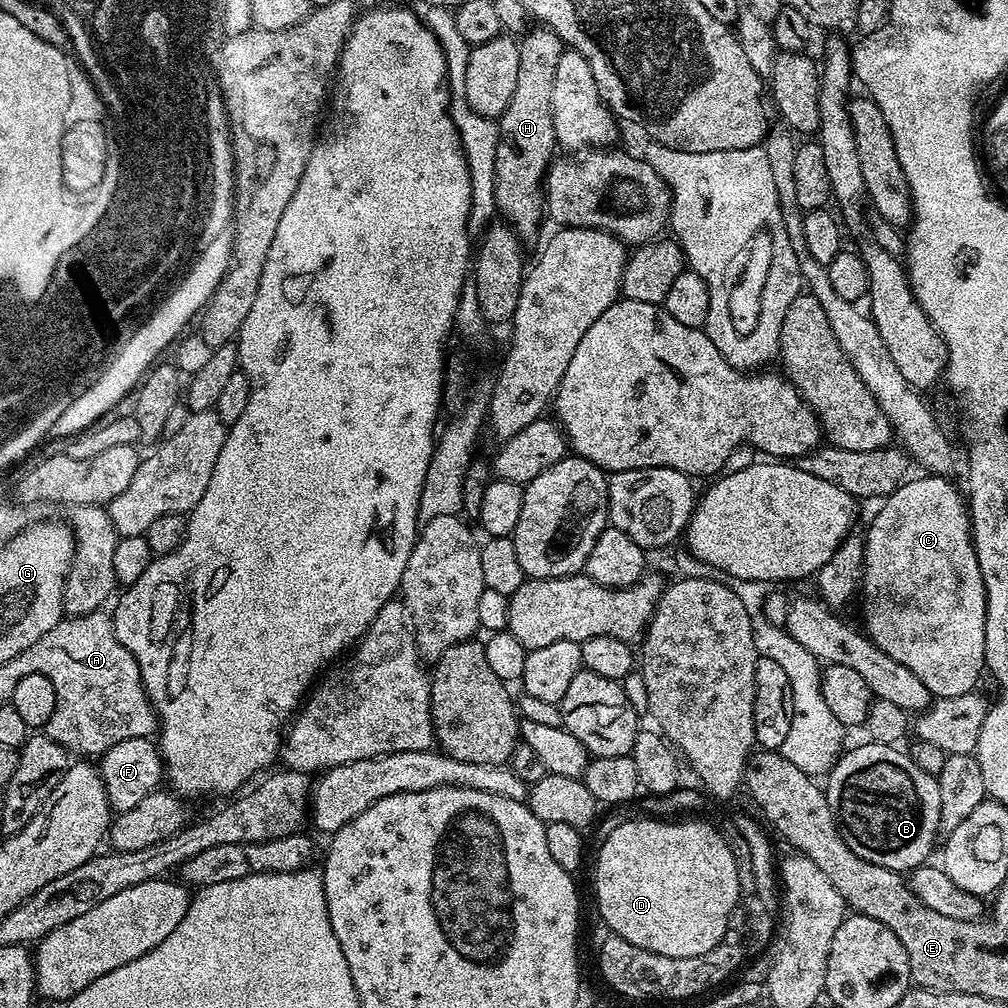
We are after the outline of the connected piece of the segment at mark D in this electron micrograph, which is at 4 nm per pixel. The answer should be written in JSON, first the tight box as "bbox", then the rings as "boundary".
{"bbox":[596,818,742,958],"boundary":[[[645,818],[646,820],[628,820],[608,832],[608,837],[600,844],[600,853],[596,856],[596,908],[604,919],[607,931],[614,936],[626,938],[634,946],[642,950],[650,950],[654,954],[666,954],[670,958],[694,958],[694,954],[706,954],[706,950],[714,950],[725,939],[728,932],[728,915],[742,900],[742,889],[738,878],[738,866],[734,862],[734,854],[730,850],[725,833],[719,832],[712,824],[704,820],[688,820],[692,818]]]}

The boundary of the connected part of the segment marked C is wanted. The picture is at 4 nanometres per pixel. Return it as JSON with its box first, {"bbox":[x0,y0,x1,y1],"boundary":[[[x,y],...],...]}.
{"bbox":[862,474,986,699],"boundary":[[[920,474],[917,480],[905,479],[899,488],[894,489],[889,496],[883,497],[880,509],[872,520],[868,532],[864,536],[864,575],[862,577],[862,596],[864,592],[864,625],[863,631],[868,639],[881,648],[894,662],[906,666],[920,681],[922,686],[936,698],[954,699],[967,692],[973,691],[980,680],[980,672],[985,671],[984,651],[986,650],[986,586],[982,586],[982,570],[978,570],[978,558],[972,545],[972,517],[966,496],[945,476]]]}

